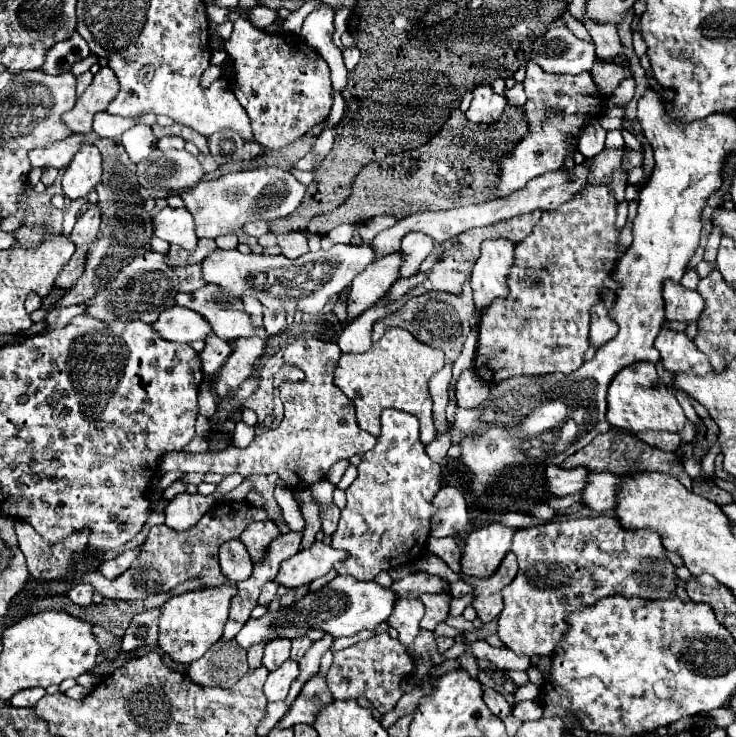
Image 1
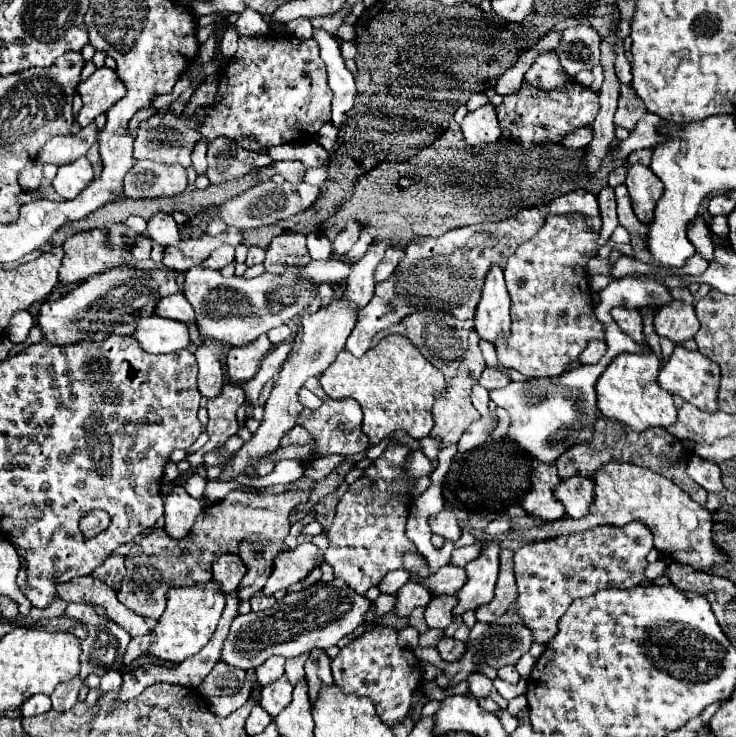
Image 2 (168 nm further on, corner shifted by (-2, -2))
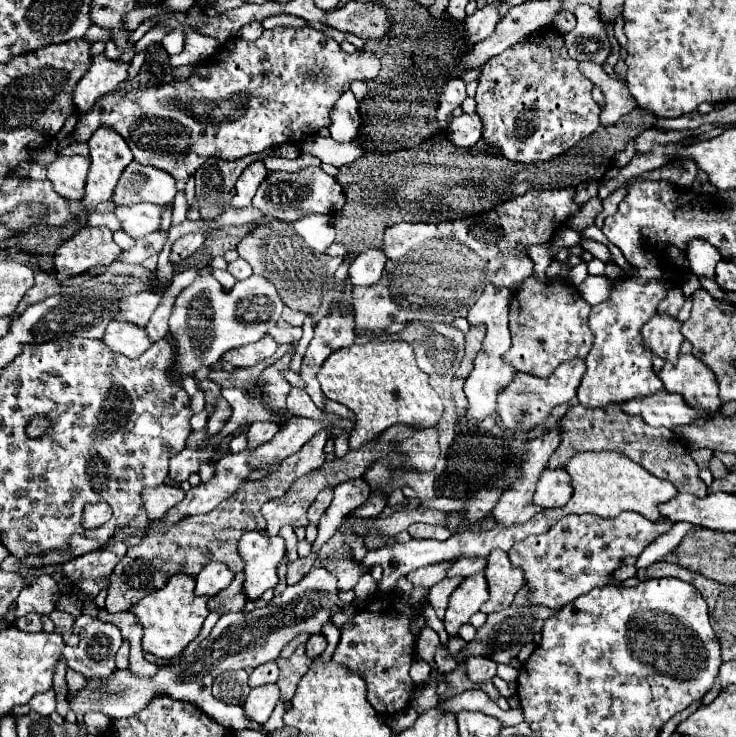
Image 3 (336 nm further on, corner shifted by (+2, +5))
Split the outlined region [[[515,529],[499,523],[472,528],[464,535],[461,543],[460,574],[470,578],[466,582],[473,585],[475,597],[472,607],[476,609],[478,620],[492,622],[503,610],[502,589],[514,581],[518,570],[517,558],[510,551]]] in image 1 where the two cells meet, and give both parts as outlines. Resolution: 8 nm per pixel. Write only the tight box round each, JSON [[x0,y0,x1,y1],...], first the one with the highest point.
[[460,523,514,579],[466,551,518,622]]

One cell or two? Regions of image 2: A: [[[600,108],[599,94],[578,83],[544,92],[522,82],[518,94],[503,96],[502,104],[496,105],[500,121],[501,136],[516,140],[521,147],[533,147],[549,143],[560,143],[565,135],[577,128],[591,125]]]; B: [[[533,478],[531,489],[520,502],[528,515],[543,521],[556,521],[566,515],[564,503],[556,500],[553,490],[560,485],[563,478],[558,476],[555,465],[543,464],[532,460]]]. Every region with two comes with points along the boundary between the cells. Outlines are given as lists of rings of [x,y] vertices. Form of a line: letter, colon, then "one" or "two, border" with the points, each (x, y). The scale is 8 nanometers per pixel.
A: one
B: one

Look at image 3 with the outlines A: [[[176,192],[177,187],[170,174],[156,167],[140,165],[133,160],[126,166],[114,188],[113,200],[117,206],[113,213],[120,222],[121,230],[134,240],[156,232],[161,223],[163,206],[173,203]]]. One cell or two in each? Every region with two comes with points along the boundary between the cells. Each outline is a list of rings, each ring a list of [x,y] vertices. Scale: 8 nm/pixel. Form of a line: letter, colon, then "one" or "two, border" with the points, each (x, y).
A: two, border (117, 205), (150, 202), (162, 206)

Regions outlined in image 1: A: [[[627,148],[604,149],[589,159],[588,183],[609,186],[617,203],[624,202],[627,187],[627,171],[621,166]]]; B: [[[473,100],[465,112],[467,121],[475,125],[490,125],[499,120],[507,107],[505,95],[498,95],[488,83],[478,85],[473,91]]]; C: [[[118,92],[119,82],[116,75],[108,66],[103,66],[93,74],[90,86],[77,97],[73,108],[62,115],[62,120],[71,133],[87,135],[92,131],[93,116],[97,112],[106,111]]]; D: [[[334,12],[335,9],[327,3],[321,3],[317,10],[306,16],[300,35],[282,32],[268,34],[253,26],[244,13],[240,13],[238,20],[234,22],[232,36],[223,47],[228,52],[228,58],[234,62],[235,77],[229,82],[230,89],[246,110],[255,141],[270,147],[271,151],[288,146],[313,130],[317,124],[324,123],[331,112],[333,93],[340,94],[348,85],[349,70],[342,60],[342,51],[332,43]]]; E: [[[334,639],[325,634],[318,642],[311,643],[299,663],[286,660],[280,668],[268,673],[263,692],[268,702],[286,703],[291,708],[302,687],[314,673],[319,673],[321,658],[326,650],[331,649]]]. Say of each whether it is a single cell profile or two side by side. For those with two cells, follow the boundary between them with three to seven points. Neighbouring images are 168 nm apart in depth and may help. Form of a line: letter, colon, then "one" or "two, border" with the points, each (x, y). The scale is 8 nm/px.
A: one
B: one
C: one
D: two, border (298, 35), (325, 62), (329, 70), (330, 84), (334, 91)
E: two, border (298, 663), (298, 673), (291, 682), (285, 698), (282, 700)

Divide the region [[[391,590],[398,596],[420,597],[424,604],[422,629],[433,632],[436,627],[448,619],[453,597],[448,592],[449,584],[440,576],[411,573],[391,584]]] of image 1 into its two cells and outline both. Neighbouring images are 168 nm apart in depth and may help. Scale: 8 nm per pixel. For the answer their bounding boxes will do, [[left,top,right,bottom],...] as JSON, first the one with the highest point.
[[391,573,449,598],[419,592,453,632]]

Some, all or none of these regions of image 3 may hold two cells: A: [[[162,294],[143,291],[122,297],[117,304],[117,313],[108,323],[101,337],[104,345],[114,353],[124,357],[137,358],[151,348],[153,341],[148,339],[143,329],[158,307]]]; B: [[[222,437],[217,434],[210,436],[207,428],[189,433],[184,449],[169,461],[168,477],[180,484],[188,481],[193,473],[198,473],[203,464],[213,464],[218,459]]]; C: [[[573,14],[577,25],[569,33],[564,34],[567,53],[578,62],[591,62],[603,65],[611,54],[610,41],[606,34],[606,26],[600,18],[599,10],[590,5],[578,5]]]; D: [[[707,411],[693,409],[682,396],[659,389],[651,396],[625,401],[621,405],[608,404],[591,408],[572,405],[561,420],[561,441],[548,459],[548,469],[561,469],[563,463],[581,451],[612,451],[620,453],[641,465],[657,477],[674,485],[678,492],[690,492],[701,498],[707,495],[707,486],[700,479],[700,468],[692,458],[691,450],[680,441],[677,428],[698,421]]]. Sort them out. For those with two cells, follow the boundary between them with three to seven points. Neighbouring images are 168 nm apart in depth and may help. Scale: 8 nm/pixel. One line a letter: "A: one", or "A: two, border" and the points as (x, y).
A: two, border (113, 320), (131, 322), (142, 328)
B: one
C: one
D: two, border (620, 405), (619, 407), (627, 414), (638, 415), (652, 426), (663, 426), (675, 431)

